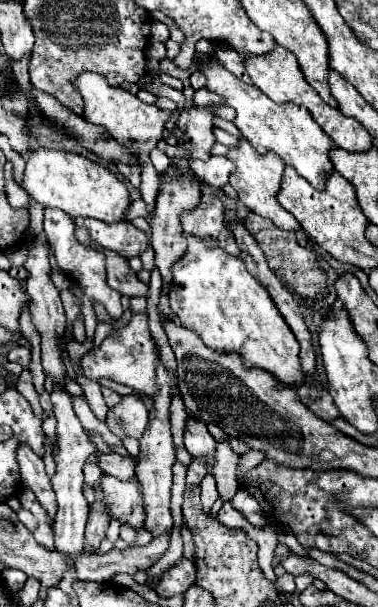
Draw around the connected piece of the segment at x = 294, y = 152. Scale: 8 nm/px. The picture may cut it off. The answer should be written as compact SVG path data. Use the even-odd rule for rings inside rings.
M213 57L199 61L201 73L207 77L207 89L211 93L217 93L223 97L225 105L235 109L235 125L241 131L241 135L255 147L257 153L265 155L267 151L275 151L287 165L293 165L301 177L305 177L315 189L321 189L325 183L325 173L333 169L329 159L329 149L337 147L333 141L317 127L315 119L309 115L309 111L295 103L275 103L263 91L255 85L243 83L239 77L235 77L231 71L225 69L225 65Z

